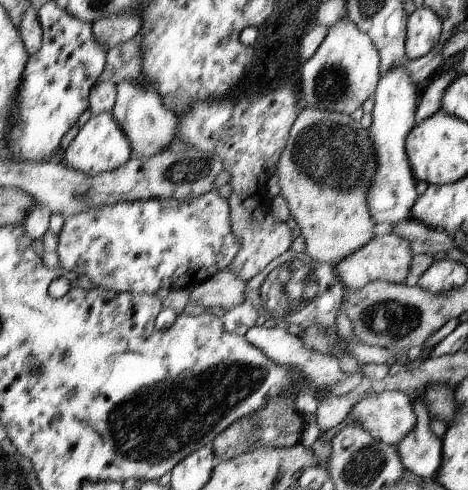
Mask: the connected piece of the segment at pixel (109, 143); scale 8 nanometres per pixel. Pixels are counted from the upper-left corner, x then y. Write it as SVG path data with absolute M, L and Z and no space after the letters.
M112 112L91 116L81 127L69 147L61 153L60 160L78 172L96 176L117 170L133 156L132 146L123 128L116 122Z

